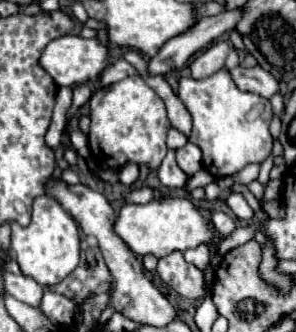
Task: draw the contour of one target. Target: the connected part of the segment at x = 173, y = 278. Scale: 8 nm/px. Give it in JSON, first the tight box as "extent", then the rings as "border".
{"extent":[157,252,205,300],"border":[[[171,252],[169,256],[159,258],[157,274],[183,298],[197,300],[205,296],[203,270],[195,268],[193,264],[187,264],[181,252]]]}

